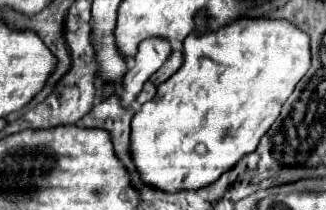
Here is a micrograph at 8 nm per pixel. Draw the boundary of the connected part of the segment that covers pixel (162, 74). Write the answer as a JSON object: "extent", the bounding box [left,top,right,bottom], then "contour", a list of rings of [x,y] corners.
{"extent":[150,47,182,85],"contour":[[[176,47],[174,51],[172,51],[172,55],[166,59],[166,63],[150,77],[150,81],[154,83],[154,85],[160,85],[160,83],[164,83],[170,75],[174,75],[176,71],[178,71],[178,67],[182,65],[182,51]]]}

